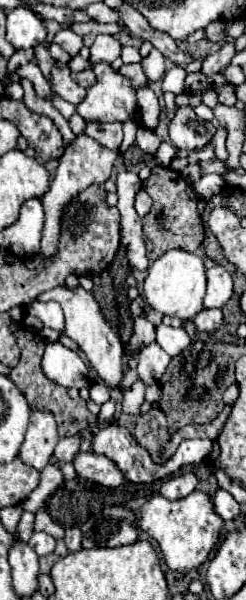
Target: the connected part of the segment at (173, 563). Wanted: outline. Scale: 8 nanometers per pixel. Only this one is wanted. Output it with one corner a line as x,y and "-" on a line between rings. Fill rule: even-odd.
195,490
187,498
181,498
175,502
163,498
159,494
151,496
141,508
139,526
151,540
157,542
169,570
185,572
185,570
193,570
193,568
201,566
207,560
211,548
219,540
223,520
211,510
209,494

